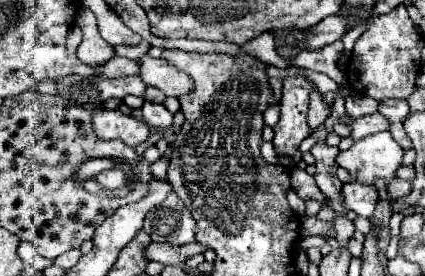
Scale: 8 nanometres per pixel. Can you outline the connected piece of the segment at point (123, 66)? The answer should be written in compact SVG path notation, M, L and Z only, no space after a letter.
M114 56L112 60L108 60L108 64L102 66L100 76L104 76L104 78L122 78L122 76L130 76L130 74L140 74L140 68L136 68L136 62L128 60L128 58Z

